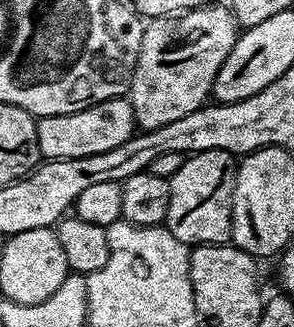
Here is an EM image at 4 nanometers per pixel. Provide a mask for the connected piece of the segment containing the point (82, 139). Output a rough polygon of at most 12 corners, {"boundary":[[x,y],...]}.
{"boundary":[[126,96],[41,117],[48,161],[101,155],[137,132]]}

